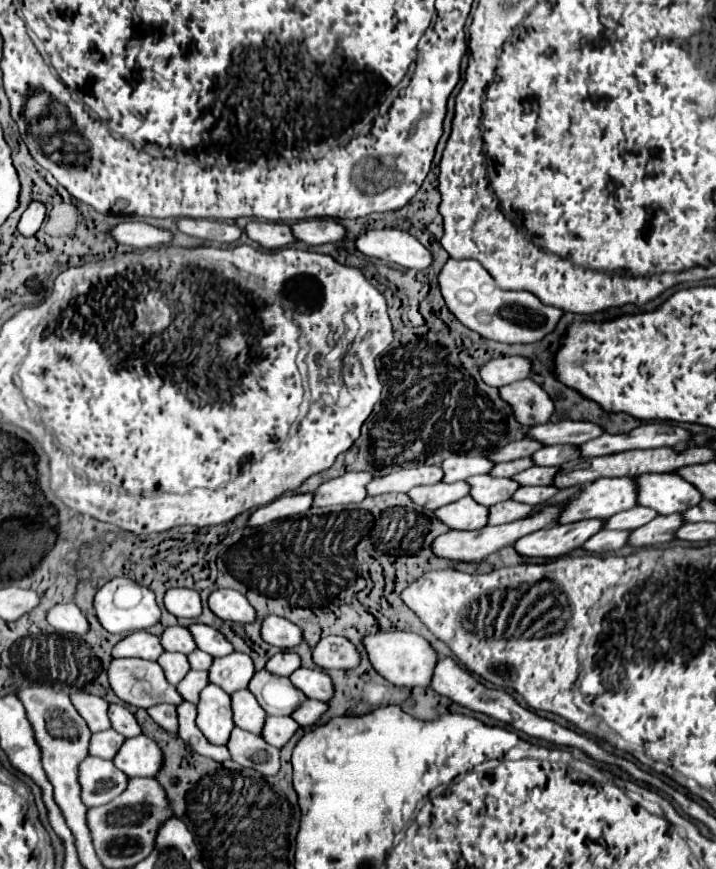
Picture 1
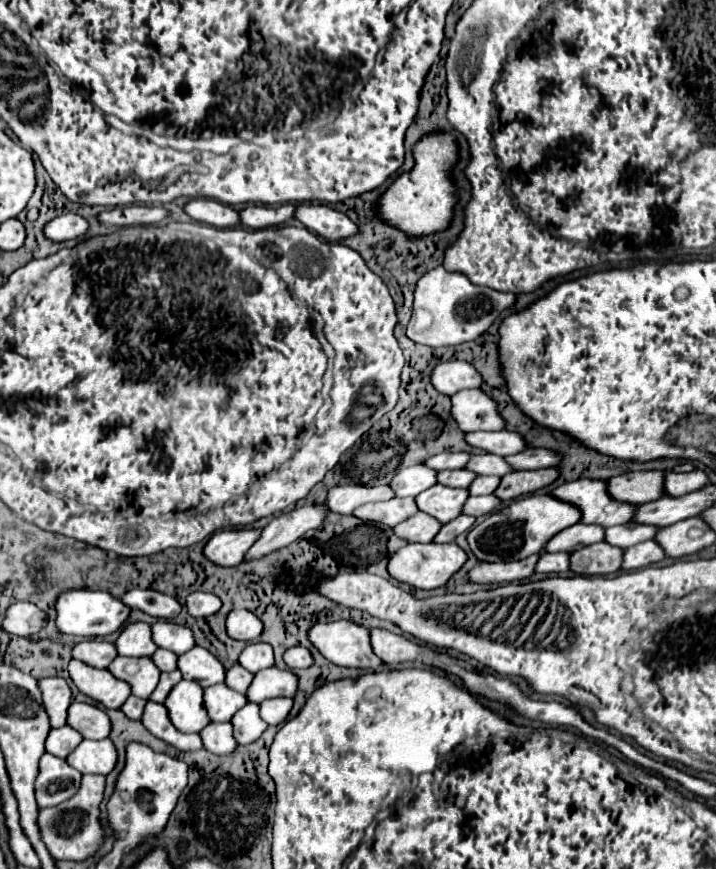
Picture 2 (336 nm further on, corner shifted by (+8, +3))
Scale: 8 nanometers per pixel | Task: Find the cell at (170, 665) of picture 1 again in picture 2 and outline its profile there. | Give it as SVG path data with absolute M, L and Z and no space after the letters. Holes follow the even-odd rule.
M117 656L109 664L109 672L119 680L129 682L133 688L133 696L139 696L143 700L149 700L161 676L161 670L155 666L155 662L151 662L151 658L127 658L127 656Z

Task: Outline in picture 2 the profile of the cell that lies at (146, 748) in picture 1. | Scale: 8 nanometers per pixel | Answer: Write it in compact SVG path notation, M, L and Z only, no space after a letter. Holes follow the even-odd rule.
M109 738L83 740L67 756L67 762L81 774L109 774L117 764L117 750Z

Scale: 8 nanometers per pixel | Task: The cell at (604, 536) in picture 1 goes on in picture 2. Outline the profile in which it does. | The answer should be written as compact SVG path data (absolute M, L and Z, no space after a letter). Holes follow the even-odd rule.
M559 552L559 554L543 554L543 558L539 558L535 572L541 574L561 574L569 570L569 558L571 552Z

